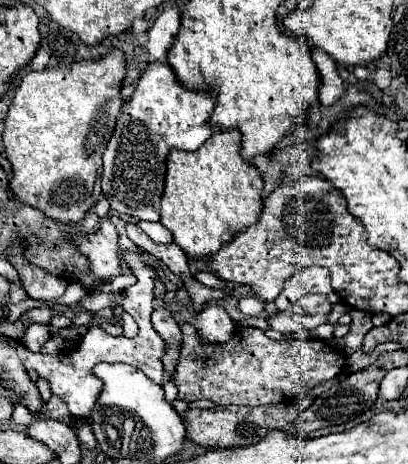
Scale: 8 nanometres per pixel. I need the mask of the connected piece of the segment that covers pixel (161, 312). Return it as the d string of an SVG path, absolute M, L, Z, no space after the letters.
M160 303L154 313L152 313L152 327L160 333L160 337L164 337L164 341L168 343L166 355L162 359L166 371L170 375L174 375L176 363L178 363L178 353L180 353L180 345L182 345L182 333L180 333L180 325L176 321L176 317L172 317L172 311L166 303Z

